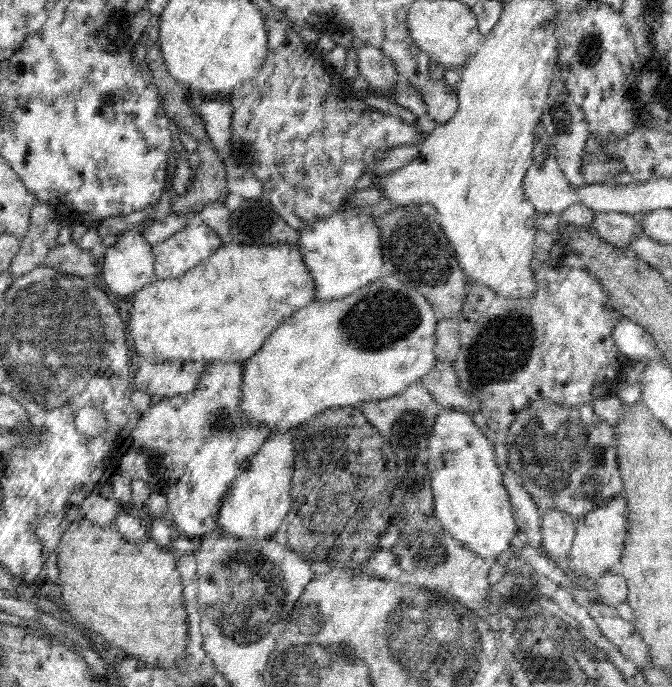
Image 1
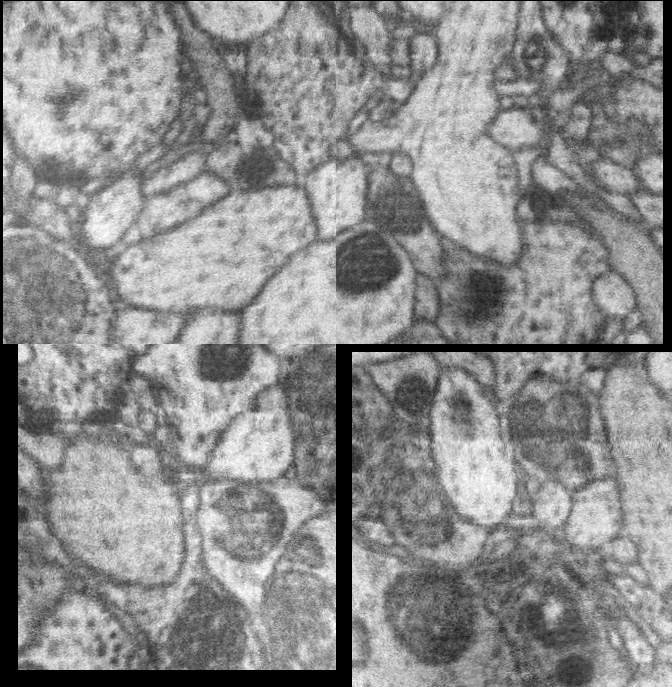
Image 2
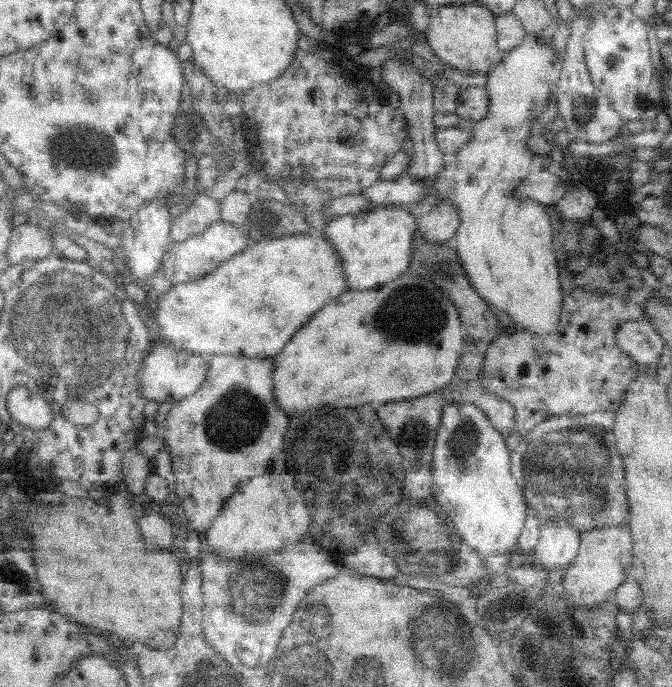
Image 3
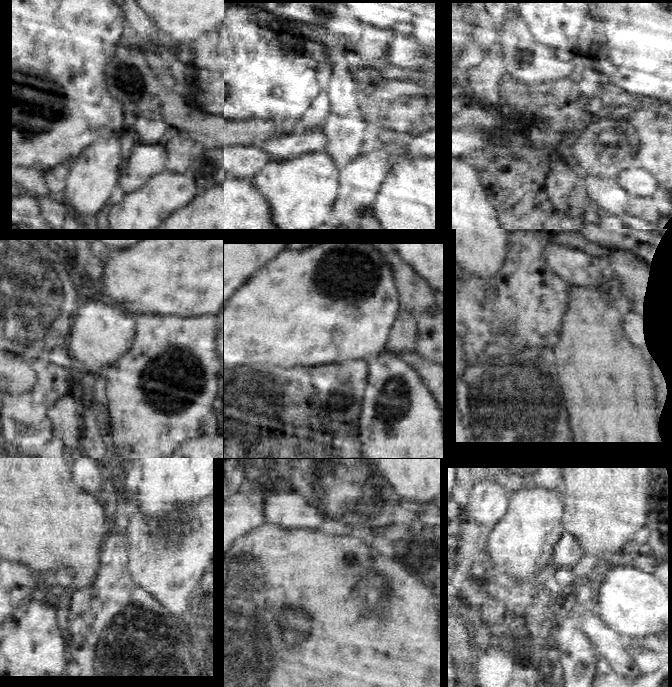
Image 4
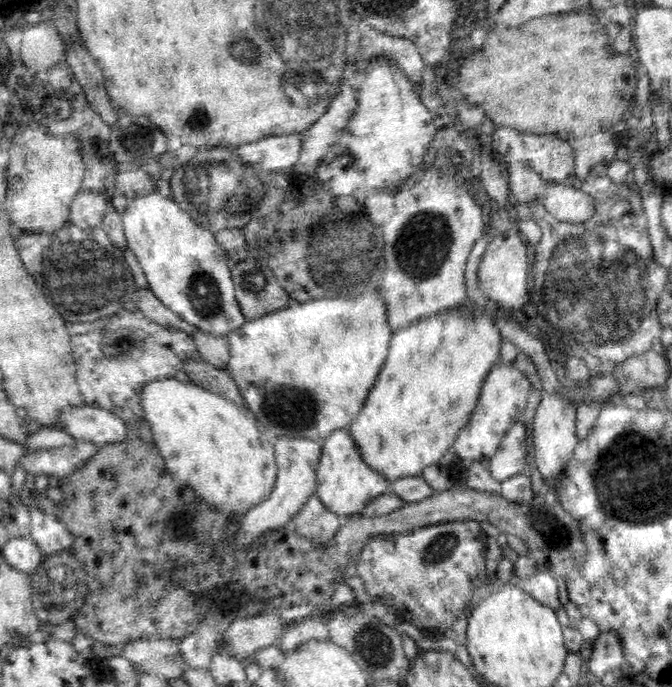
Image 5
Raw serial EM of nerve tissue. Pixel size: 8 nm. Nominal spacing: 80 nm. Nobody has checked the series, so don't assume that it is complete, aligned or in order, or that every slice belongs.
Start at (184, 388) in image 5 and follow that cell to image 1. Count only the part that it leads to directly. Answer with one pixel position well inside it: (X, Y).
(472, 169)

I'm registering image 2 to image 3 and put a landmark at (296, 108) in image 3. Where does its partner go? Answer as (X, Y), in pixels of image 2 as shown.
(292, 58)

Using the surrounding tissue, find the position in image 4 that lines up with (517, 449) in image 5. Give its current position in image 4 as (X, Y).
(135, 164)

